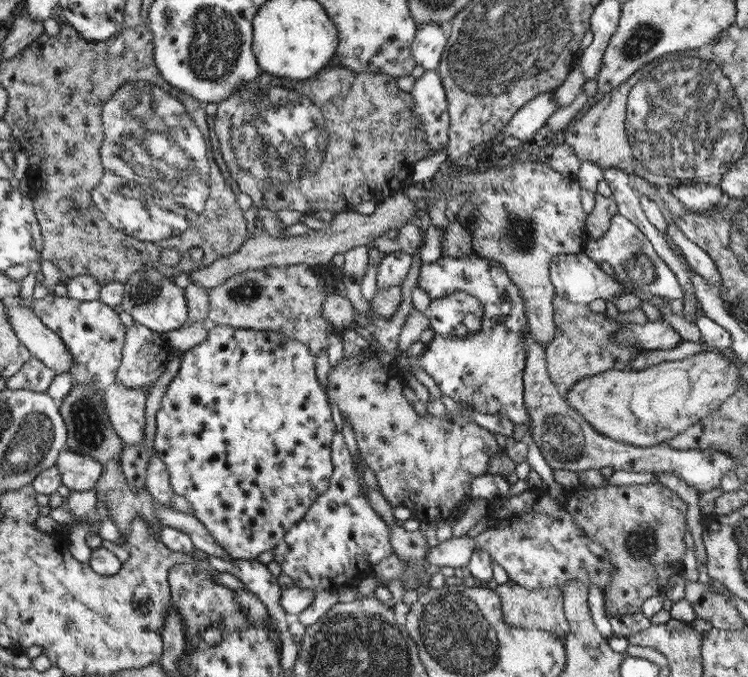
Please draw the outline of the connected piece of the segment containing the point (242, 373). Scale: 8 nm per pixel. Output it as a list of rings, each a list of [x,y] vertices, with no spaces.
[[[212,325],[205,342],[182,355],[178,374],[172,378],[156,414],[155,451],[164,463],[172,490],[190,502],[194,516],[206,526],[218,546],[232,559],[252,560],[281,542],[288,529],[304,518],[308,507],[328,489],[333,472],[331,446],[335,434],[329,398],[314,370],[315,356],[302,342],[284,337],[275,331],[256,331]]]

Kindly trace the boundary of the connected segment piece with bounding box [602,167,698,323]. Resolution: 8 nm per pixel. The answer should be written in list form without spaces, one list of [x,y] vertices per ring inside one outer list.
[[[608,167],[602,170],[602,177],[610,189],[612,189],[612,200],[616,204],[616,210],[621,215],[624,216],[627,220],[630,220],[647,238],[648,241],[653,245],[653,250],[658,254],[658,257],[661,260],[664,260],[664,263],[674,272],[674,275],[678,277],[678,283],[682,285],[684,289],[684,298],[683,299],[683,312],[681,316],[684,316],[686,322],[694,322],[694,317],[696,311],[698,310],[698,298],[696,298],[696,292],[694,292],[694,286],[692,286],[692,280],[690,280],[689,271],[685,268],[685,265],[682,264],[680,258],[674,254],[674,252],[669,248],[668,242],[662,237],[662,234],[646,219],[644,215],[644,209],[642,209],[641,203],[639,202],[639,196],[636,190],[632,187],[632,178],[631,176],[623,171],[622,169],[616,167]]]

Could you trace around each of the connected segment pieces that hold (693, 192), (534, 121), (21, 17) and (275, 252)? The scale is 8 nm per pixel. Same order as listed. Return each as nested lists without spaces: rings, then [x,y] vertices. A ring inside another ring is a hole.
[[[698,183],[696,185],[683,185],[669,188],[682,204],[691,212],[704,214],[719,206],[723,192],[718,185]]]
[[[544,92],[536,94],[534,100],[527,102],[514,117],[508,121],[508,125],[502,129],[498,141],[506,136],[518,138],[518,140],[532,139],[537,130],[545,126],[548,118],[560,108],[556,104],[556,92]]]
[[[23,9],[20,13],[18,12],[9,29],[7,39],[2,42],[3,60],[14,58],[18,52],[22,52],[28,44],[32,44],[44,32],[44,22],[30,18],[28,10]]]
[[[393,197],[382,200],[376,205],[376,211],[371,216],[364,216],[354,211],[336,213],[328,228],[314,229],[303,236],[292,236],[288,238],[276,238],[265,234],[262,230],[255,236],[250,237],[240,246],[239,251],[224,258],[213,261],[205,268],[190,272],[191,282],[198,283],[206,288],[214,288],[222,284],[228,278],[247,272],[248,270],[261,270],[267,267],[288,267],[291,265],[306,264],[315,266],[328,266],[332,257],[343,255],[355,246],[368,246],[377,241],[381,236],[393,228],[400,229],[407,224],[416,222],[418,206],[413,202],[408,204],[398,203]]]

